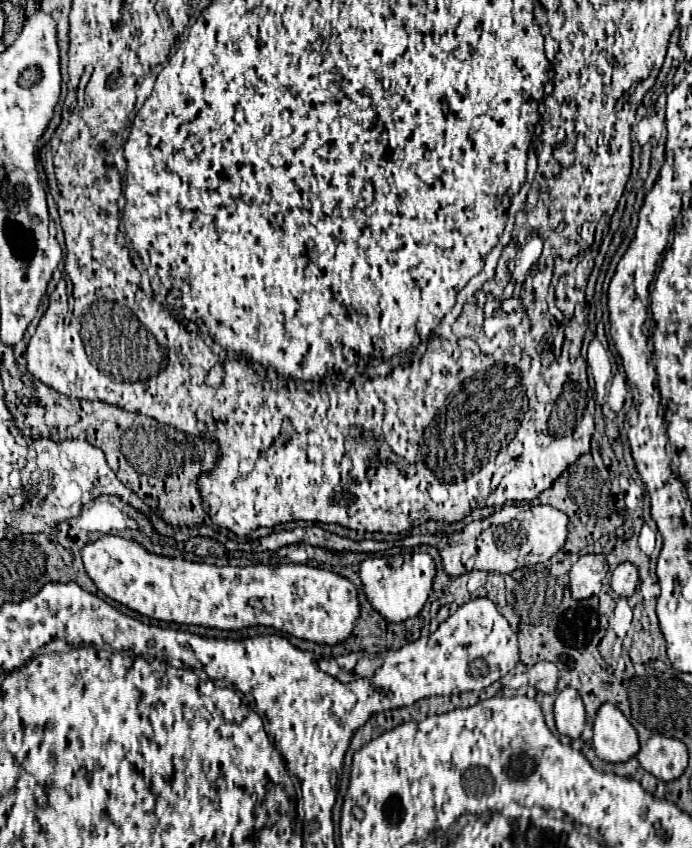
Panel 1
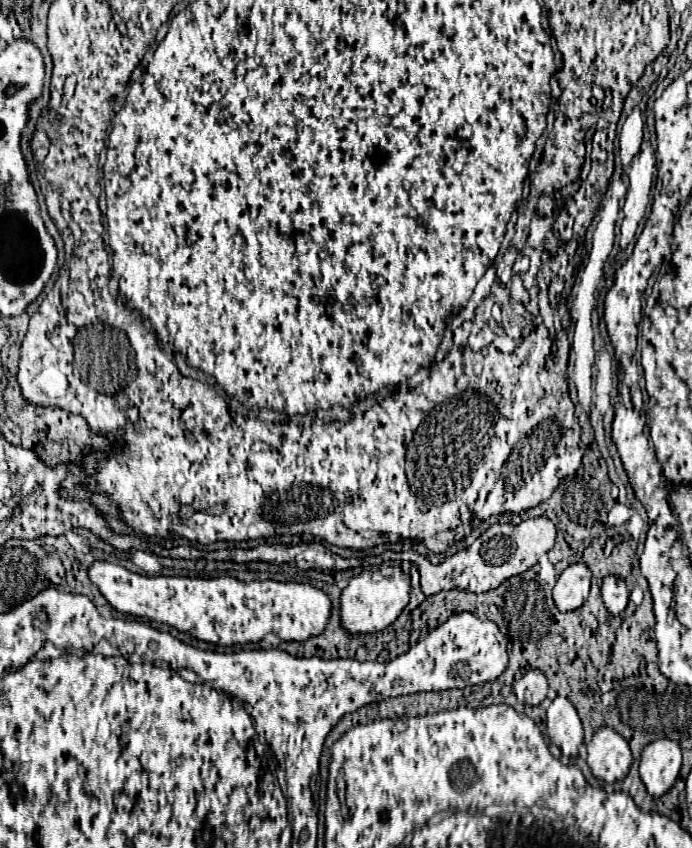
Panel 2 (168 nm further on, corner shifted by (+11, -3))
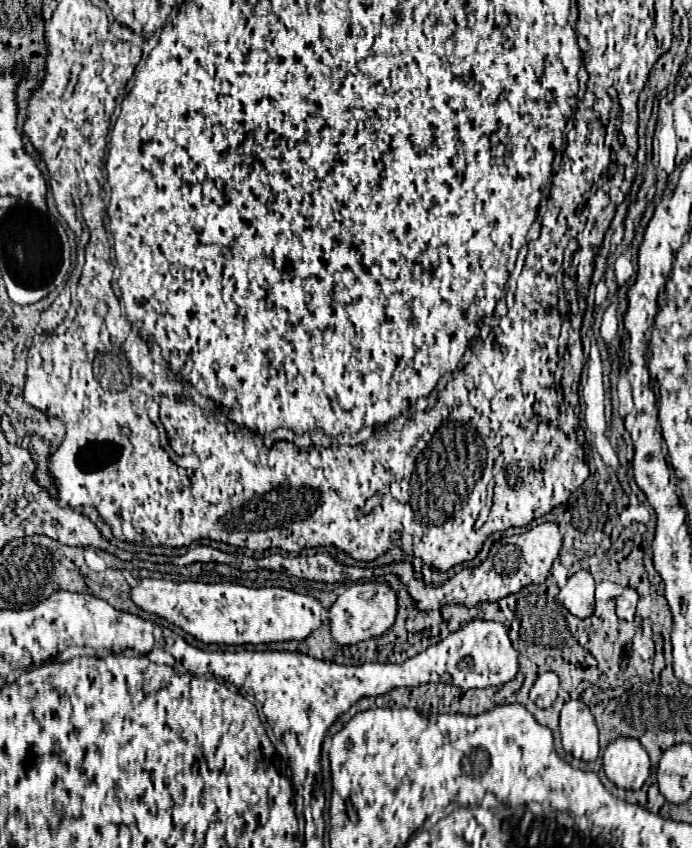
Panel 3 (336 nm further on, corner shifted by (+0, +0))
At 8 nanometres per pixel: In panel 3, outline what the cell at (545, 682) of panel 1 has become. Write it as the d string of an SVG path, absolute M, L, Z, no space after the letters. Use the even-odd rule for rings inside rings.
M546 671L542 673L534 687L530 689L530 699L540 707L540 709L546 709L550 707L554 701L556 701L556 695L558 695L558 675L552 673L552 671Z

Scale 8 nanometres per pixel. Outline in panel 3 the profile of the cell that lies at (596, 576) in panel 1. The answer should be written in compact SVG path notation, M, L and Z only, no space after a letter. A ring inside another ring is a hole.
M590 571L574 573L560 589L558 599L576 617L584 619L594 613L594 579Z

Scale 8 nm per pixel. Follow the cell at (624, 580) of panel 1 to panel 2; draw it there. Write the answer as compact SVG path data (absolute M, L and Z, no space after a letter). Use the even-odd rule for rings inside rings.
M607 576L603 578L603 584L601 584L601 598L605 602L605 608L609 610L609 614L613 616L619 616L627 602L629 602L629 590L625 586L625 580L617 578L617 576Z

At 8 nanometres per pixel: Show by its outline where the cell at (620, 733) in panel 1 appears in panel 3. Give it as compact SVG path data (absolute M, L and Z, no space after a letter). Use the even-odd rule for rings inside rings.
M618 737L610 741L602 753L606 777L622 789L640 789L650 775L650 759L632 737Z

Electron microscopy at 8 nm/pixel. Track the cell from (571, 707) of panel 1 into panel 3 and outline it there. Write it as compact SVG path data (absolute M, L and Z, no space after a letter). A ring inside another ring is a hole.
M568 699L560 711L560 733L562 747L580 761L596 761L598 749L598 729L590 715L590 709L582 701Z

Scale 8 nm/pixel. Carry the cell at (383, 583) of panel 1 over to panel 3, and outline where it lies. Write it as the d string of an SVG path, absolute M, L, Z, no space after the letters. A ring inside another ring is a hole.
M354 583L342 595L338 595L336 603L330 607L330 623L332 623L332 637L340 645L360 643L364 639L378 637L386 633L398 613L398 597L396 591L382 583Z

